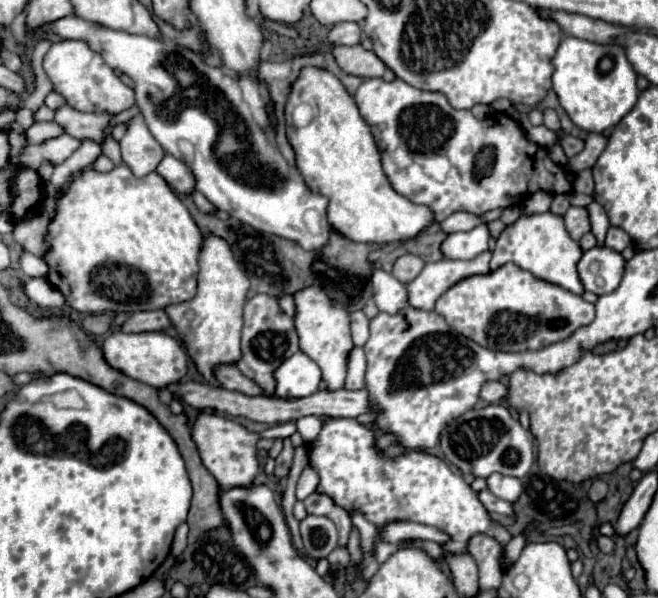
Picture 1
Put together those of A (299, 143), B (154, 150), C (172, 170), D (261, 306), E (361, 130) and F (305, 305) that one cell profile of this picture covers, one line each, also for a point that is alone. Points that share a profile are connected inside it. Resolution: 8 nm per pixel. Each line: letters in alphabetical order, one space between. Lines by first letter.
A E
B
C
D
F

